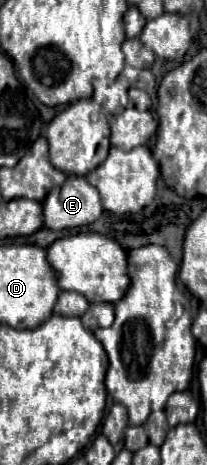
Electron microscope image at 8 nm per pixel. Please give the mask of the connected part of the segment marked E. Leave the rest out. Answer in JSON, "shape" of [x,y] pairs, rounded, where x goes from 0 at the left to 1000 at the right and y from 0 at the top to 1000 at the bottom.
{"shape":[[[333,378],[208,430],[208,473],[246,495],[314,495],[449,482],[498,460],[488,426],[391,378]]]}

